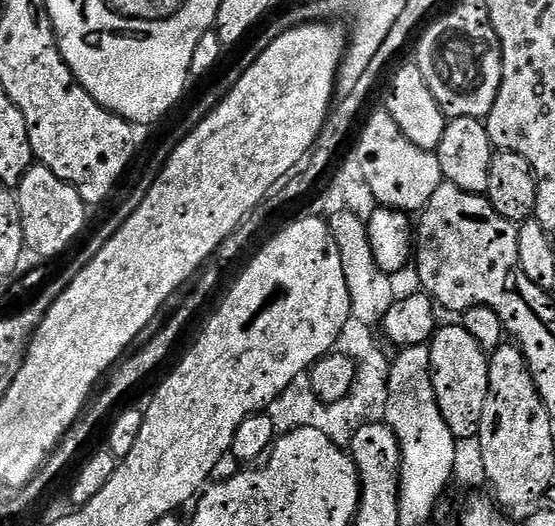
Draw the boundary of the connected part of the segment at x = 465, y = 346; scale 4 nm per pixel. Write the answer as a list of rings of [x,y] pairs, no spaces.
[[[459,322],[444,328],[442,325],[431,337],[429,347],[433,394],[437,394],[441,418],[445,418],[445,426],[449,426],[456,441],[474,441],[479,434],[481,414],[485,414],[485,398],[489,394],[488,353]]]

